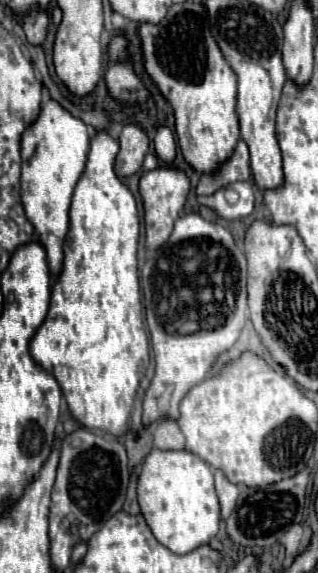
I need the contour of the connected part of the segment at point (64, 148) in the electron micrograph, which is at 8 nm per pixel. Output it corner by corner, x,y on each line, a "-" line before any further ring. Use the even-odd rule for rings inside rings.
56,101
42,105
34,125
22,135
22,205
28,221
38,233
38,241
46,251
52,277
62,271
62,247
70,229
70,201
76,181
80,179
90,151
90,135
86,125
64,111

